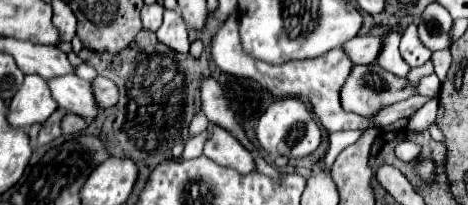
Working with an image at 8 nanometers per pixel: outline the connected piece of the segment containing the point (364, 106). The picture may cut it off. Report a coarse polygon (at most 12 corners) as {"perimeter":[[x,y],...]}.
{"perimeter":[[379,64],[353,66],[341,90],[347,112],[373,116],[385,106],[441,88],[435,74],[407,78]]}

